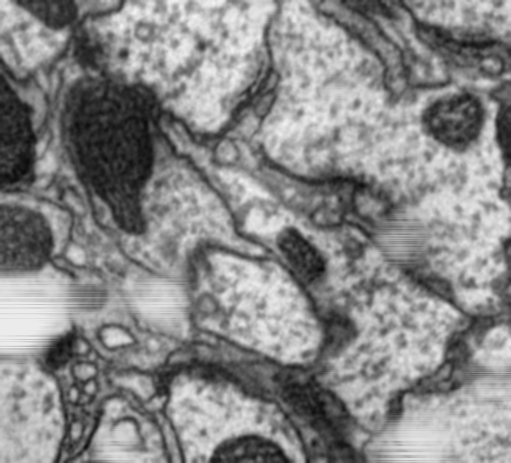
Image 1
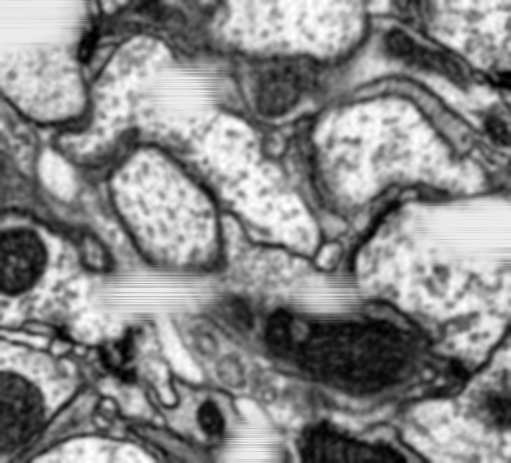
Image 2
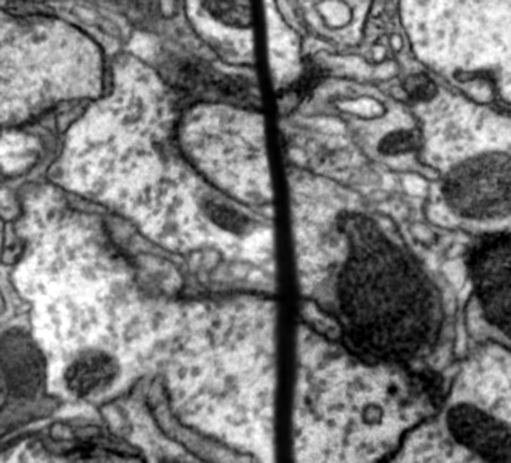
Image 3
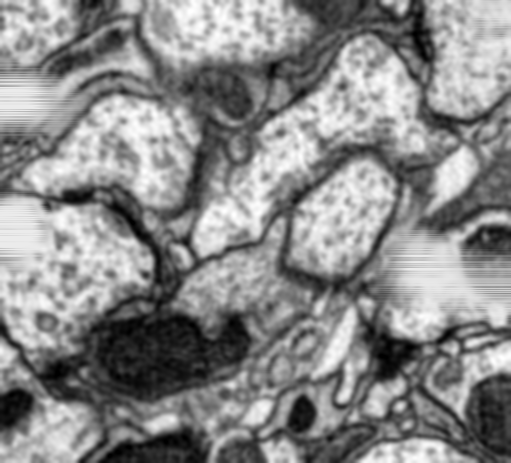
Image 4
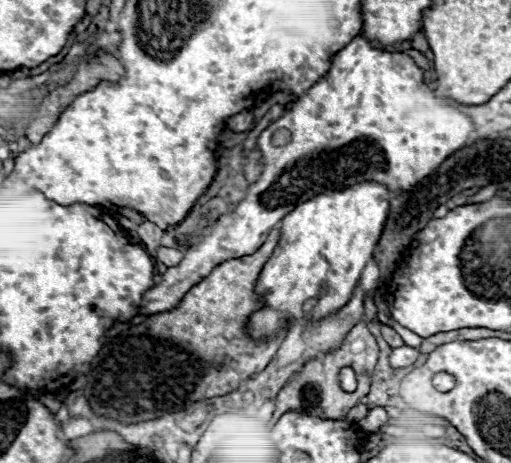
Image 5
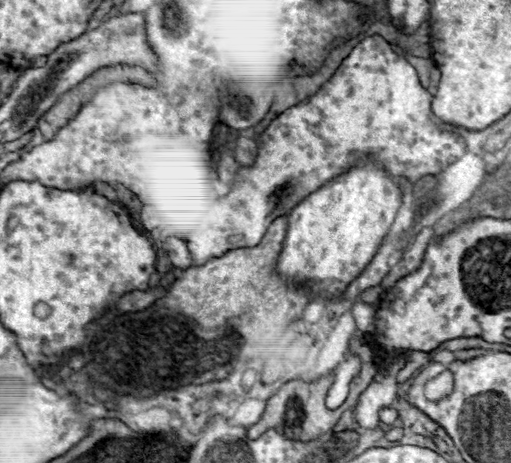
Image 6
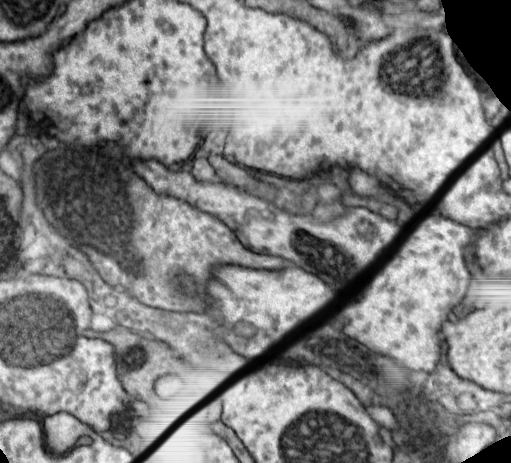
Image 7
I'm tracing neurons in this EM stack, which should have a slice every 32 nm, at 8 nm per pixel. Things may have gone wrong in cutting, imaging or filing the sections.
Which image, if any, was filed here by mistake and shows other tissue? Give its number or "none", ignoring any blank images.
none

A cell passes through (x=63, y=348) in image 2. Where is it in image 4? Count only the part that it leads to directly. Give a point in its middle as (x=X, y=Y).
(x=450, y=346)

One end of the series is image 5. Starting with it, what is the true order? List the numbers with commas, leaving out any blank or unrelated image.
5, 7, 1, 3, 6, 4, 2

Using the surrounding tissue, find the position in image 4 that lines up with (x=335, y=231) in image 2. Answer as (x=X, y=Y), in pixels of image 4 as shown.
(x=175, y=231)

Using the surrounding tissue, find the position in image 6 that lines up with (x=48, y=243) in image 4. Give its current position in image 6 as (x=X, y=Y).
(x=48, y=232)

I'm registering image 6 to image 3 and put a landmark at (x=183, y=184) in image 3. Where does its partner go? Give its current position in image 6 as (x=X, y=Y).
(x=326, y=164)

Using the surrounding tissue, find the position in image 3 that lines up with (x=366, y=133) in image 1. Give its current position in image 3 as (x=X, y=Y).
(x=180, y=344)

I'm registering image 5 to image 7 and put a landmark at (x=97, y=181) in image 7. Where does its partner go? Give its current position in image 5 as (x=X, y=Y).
(x=135, y=355)

